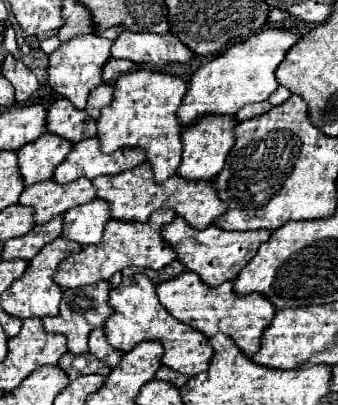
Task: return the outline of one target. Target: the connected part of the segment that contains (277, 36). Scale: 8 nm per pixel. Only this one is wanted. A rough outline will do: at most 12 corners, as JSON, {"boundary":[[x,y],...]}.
{"boundary":[[269,28],[203,64],[181,126],[235,116],[277,90],[297,30]]}

